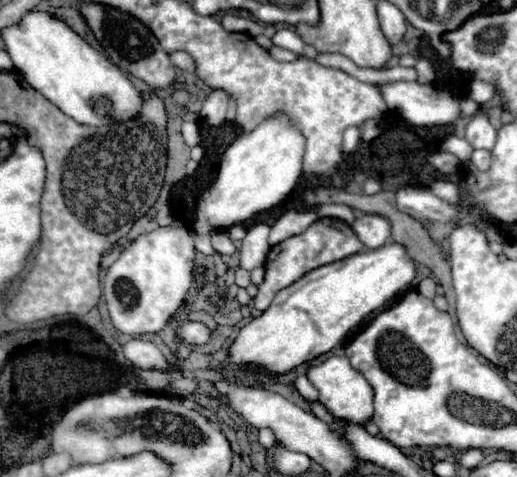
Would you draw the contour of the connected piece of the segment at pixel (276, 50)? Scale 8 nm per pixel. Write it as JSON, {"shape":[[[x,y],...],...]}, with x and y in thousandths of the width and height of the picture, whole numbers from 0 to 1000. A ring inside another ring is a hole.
{"shape":[[[526,99],[522,103],[522,115],[534,124],[534,128],[573,128],[573,124],[584,124],[588,115],[573,115],[557,103],[542,103],[542,99]]]}

